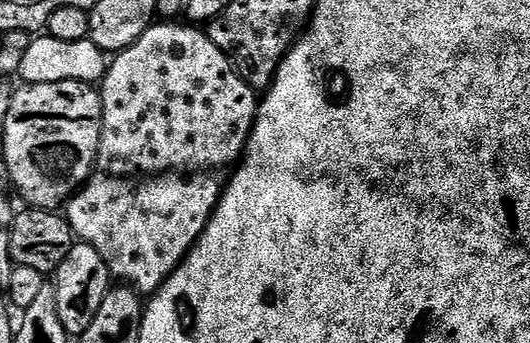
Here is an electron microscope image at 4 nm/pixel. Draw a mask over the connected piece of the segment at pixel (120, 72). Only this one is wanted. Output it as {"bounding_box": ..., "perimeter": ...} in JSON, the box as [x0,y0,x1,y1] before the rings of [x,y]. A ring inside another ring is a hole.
{"bounding_box":[65,23,260,295],"perimeter":[[[179,23],[152,24],[151,28],[145,31],[145,35],[137,39],[137,43],[114,54],[101,82],[103,134],[99,144],[99,158],[95,160],[95,172],[91,174],[87,184],[65,206],[65,216],[76,238],[82,244],[97,247],[101,259],[105,259],[111,276],[116,282],[130,285],[132,289],[139,290],[143,295],[155,294],[173,275],[177,266],[187,258],[187,252],[198,243],[213,211],[219,206],[219,199],[227,188],[229,175],[235,172],[243,153],[247,150],[247,140],[255,126],[255,118],[259,116],[260,98],[256,90],[252,89],[249,83],[245,83],[245,79],[241,79],[241,75],[235,70],[235,64],[225,56],[221,47],[217,47],[217,43],[213,43],[213,39],[209,39],[202,28],[191,23],[175,24]]]}

